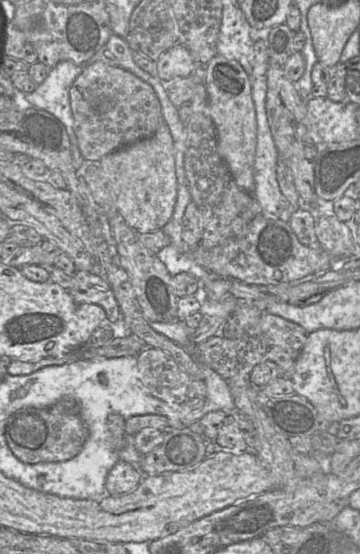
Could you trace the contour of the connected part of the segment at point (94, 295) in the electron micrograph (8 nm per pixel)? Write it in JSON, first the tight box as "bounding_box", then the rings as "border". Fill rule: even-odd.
{"bounding_box":[67,271,120,322],"border":[[[76,271],[73,274],[71,287],[67,290],[76,303],[91,303],[101,306],[105,313],[105,322],[115,322],[120,317],[120,308],[114,292],[106,279],[91,272]]]}

